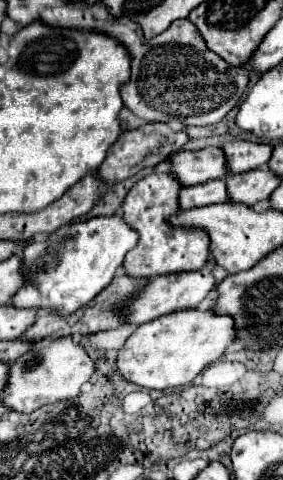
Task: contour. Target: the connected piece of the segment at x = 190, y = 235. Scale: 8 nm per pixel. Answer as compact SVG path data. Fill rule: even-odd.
M151 173L137 181L123 199L123 219L139 235L139 243L123 261L125 273L131 277L155 277L183 271L197 271L209 261L209 237L203 229L185 229L167 225L167 217L179 211L181 185L171 173Z

